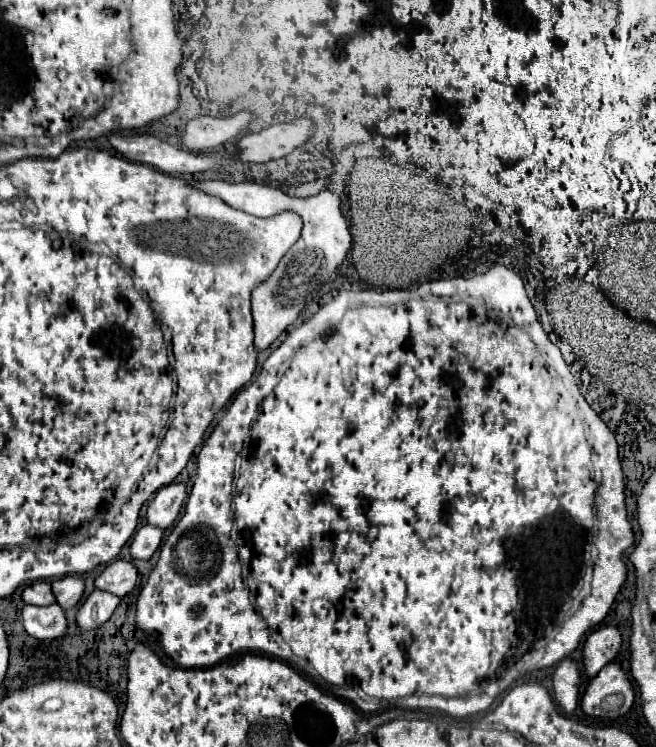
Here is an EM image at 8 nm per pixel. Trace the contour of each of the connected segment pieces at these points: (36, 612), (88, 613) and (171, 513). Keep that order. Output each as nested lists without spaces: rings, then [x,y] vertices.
[[[50,604],[44,608],[24,606],[22,620],[24,620],[26,632],[34,638],[40,638],[40,640],[58,638],[68,628],[68,620],[66,620],[66,614],[60,604]]]
[[[94,590],[86,602],[80,606],[78,614],[76,614],[76,622],[80,624],[80,628],[90,630],[90,628],[98,628],[100,624],[104,624],[114,610],[120,604],[120,596],[104,592],[104,590]]]
[[[172,482],[172,484],[160,488],[148,506],[148,512],[146,512],[148,524],[168,528],[178,518],[178,512],[182,510],[186,496],[188,496],[188,492],[186,492],[184,482]]]

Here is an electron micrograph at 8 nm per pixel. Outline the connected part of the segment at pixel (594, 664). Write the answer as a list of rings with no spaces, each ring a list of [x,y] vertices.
[[[602,626],[586,638],[584,668],[588,678],[596,676],[608,662],[616,658],[620,644],[622,644],[622,634],[616,626]]]

